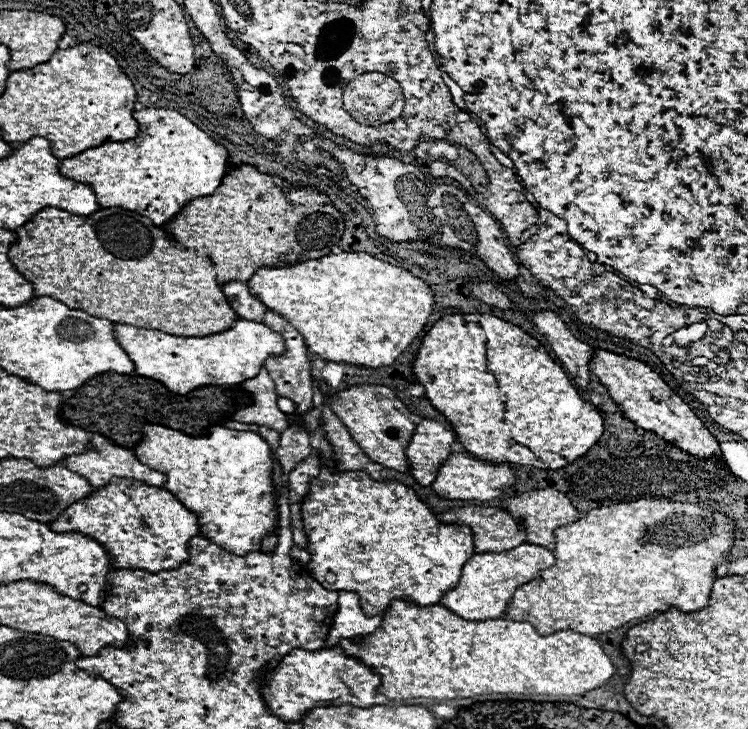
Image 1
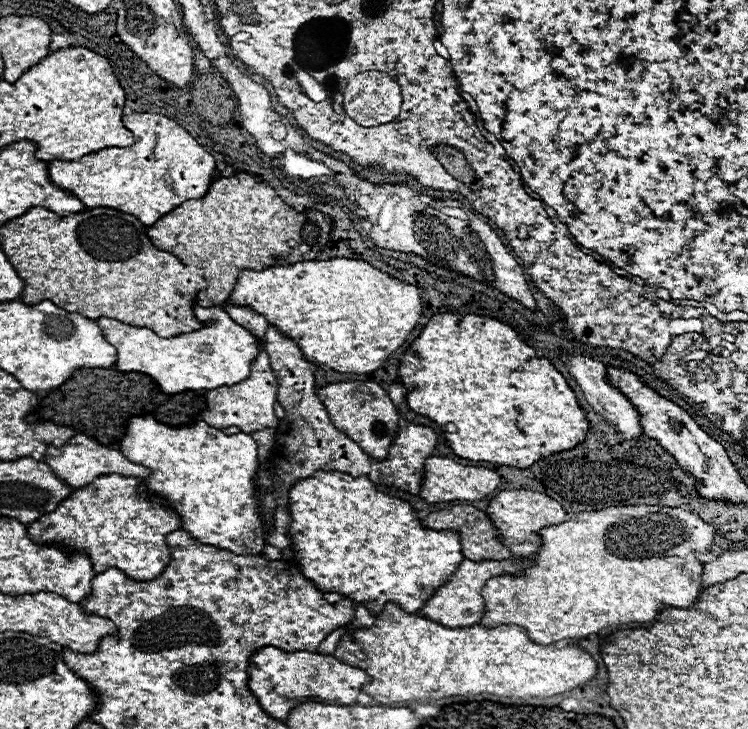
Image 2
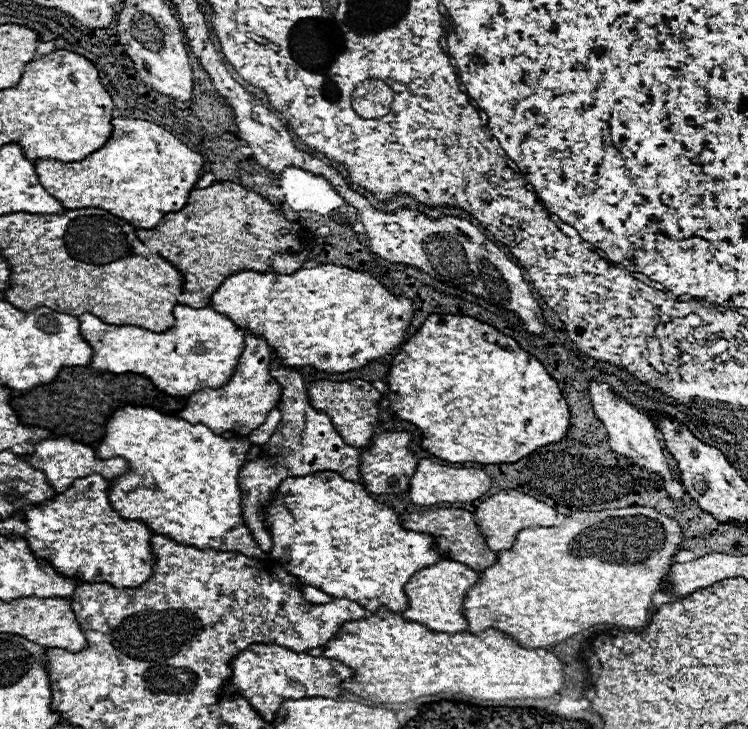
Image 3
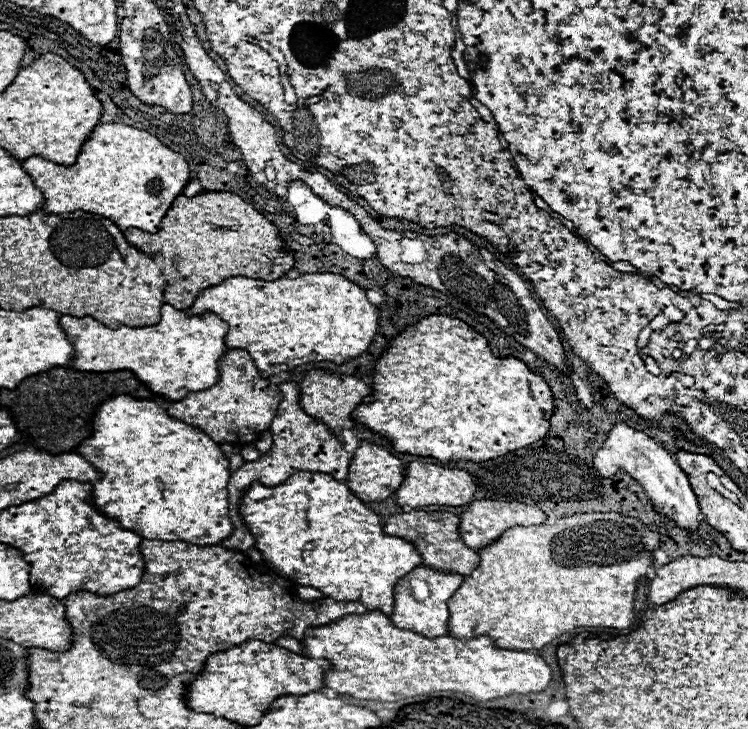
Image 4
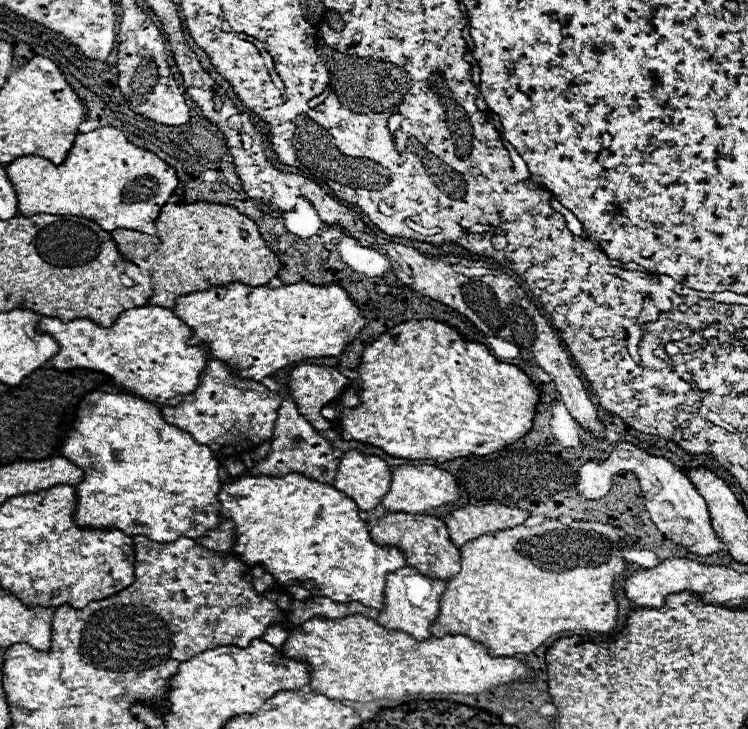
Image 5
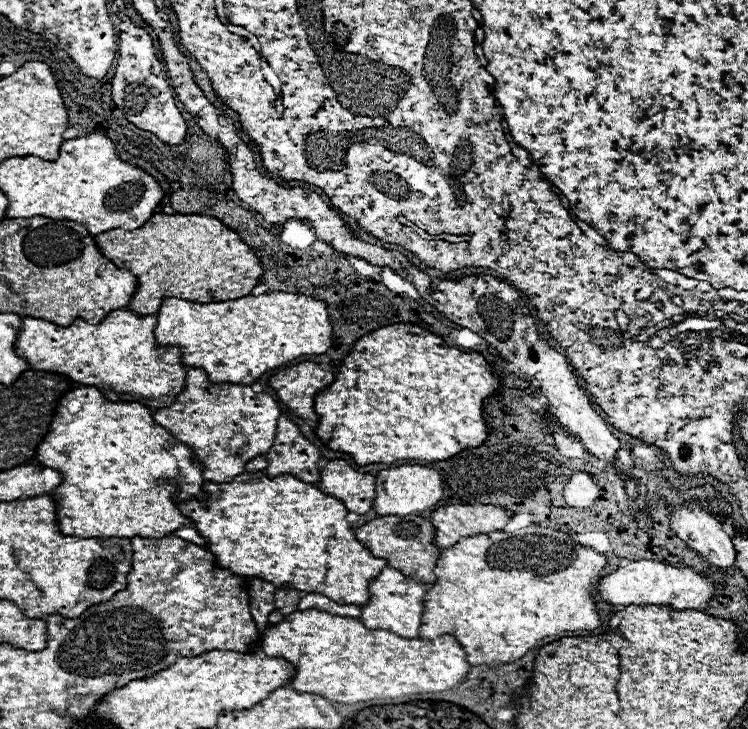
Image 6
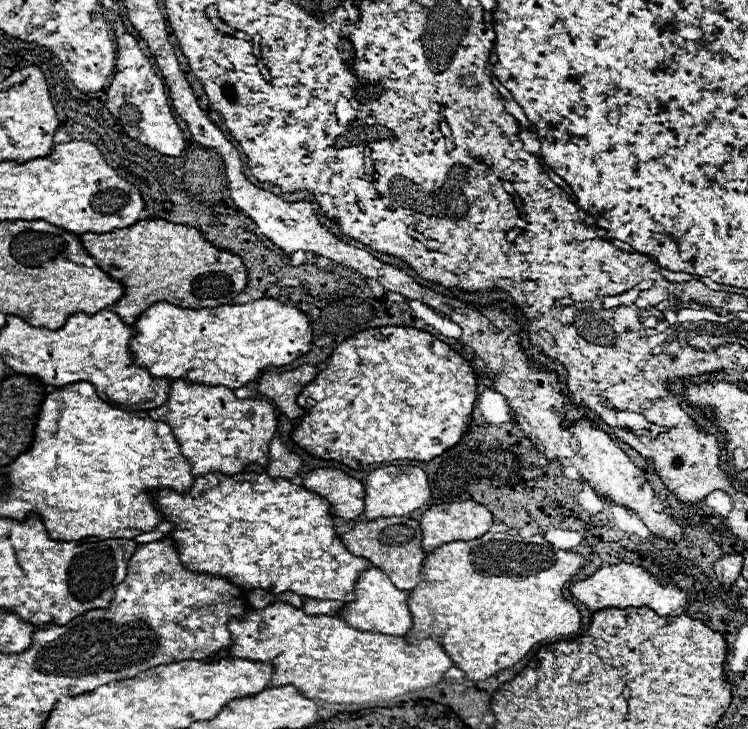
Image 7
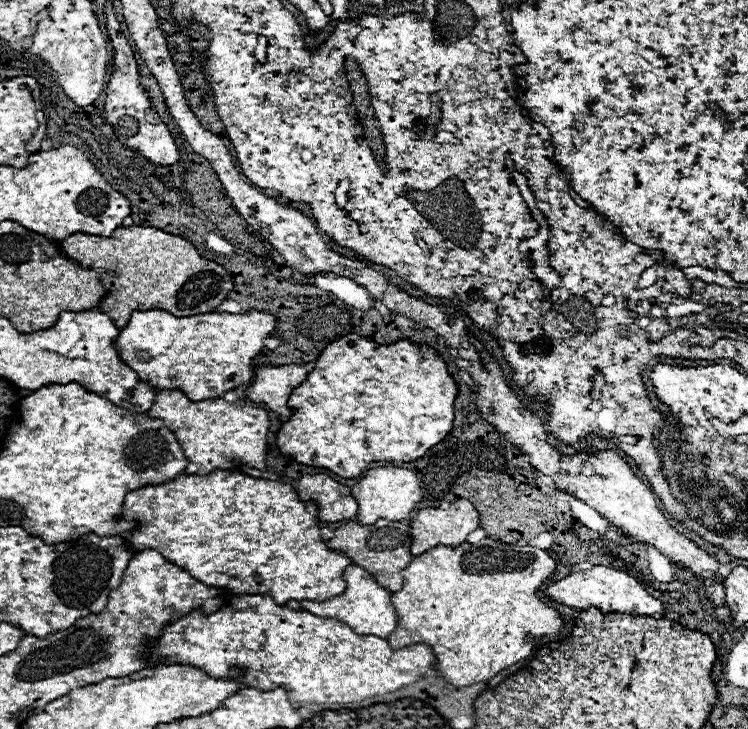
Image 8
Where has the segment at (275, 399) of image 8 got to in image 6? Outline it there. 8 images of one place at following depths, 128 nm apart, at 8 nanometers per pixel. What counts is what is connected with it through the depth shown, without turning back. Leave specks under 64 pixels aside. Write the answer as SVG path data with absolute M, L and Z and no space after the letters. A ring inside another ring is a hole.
M300 362L270 378L270 388L276 398L294 414L318 422L314 412L314 396L332 384L334 376L314 362Z

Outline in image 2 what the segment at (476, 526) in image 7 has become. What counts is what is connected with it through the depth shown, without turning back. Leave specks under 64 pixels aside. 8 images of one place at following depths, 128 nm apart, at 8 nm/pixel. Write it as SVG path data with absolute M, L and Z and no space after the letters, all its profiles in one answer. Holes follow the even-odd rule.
M502 490L502 492L498 492L490 500L486 514L490 516L494 528L498 530L502 544L512 552L512 556L534 554L540 548L538 530L566 522L566 512L556 500L552 500L540 492L532 492L532 490Z

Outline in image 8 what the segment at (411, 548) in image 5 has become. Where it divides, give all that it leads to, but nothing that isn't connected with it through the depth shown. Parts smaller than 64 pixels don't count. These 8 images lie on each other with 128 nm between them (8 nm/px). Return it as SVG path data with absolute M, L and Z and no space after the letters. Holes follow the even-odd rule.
M378 520L372 526L360 526L356 522L346 522L344 526L334 530L334 536L326 542L330 550L344 554L350 558L356 566L364 568L372 574L372 578L386 590L396 592L402 588L402 576L400 570L412 562L410 556L410 524L408 522L388 522Z

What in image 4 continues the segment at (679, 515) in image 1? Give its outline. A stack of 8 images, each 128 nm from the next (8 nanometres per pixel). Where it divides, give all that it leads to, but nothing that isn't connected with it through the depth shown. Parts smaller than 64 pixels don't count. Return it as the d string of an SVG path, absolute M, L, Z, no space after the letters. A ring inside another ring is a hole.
M606 512L606 514L574 514L568 518L558 518L554 524L536 524L536 526L514 526L508 528L500 538L490 542L484 548L478 548L480 564L478 568L472 570L470 576L464 576L464 582L460 588L450 596L448 600L448 636L452 638L478 638L478 636L490 636L492 642L498 648L506 650L540 650L542 646L550 644L554 638L562 636L564 632L572 632L574 628L630 628L632 622L636 620L634 612L634 594L636 594L636 584L640 578L646 578L646 568L652 564L652 552L660 546L660 536L656 532L650 532L640 520L622 516L616 512Z

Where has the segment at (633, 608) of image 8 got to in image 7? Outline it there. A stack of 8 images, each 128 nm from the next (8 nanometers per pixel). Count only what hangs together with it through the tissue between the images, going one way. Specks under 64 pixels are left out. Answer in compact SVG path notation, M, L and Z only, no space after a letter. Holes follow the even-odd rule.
M614 564L614 566L604 566L600 570L596 570L592 576L572 582L568 586L568 592L582 602L584 606L588 606L590 610L602 610L602 608L640 608L640 606L648 606L650 610L654 610L660 616L678 616L684 610L684 604L690 600L690 596L686 592L682 592L676 586L664 586L660 584L660 580L656 580L650 572L646 572L640 566L634 564Z

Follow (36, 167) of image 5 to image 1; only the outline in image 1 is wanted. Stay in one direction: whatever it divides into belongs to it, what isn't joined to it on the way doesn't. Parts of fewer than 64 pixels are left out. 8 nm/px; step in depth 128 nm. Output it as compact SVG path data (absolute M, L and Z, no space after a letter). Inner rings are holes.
M144 108L134 112L134 120L138 122L138 128L140 128L134 140L108 142L108 144L90 148L88 152L76 154L74 158L60 160L60 174L80 184L92 184L96 202L102 208L118 206L118 208L136 210L142 216L148 216L156 226L160 226L160 224L166 224L176 212L180 212L180 208L184 208L184 204L188 204L190 200L216 192L216 188L220 186L226 174L228 152L224 146L212 142L206 136L206 132L202 132L196 124L186 122L186 118L174 110Z

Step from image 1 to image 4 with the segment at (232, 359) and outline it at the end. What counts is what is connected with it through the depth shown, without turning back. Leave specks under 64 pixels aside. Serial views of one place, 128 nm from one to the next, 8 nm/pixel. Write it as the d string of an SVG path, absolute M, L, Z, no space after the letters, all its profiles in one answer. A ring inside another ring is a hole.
M168 304L160 308L160 322L154 326L120 326L112 330L92 316L60 316L60 326L74 348L70 360L74 368L88 368L92 372L130 370L154 394L172 402L182 400L190 392L206 390L218 380L216 362L226 352L224 334L228 332L226 322L214 314L188 318L182 310Z

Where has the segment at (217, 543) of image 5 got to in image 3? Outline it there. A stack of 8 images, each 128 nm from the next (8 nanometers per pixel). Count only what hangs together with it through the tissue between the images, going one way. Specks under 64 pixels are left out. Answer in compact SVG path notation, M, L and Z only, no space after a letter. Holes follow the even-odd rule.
M272 352L272 376L282 386L282 398L278 402L278 410L282 414L282 420L276 426L276 432L272 438L262 446L262 454L246 462L244 468L240 468L240 492L242 492L242 518L248 526L252 538L260 546L260 550L268 552L272 546L270 532L264 528L264 512L262 506L272 500L278 484L286 476L306 476L322 470L332 470L340 474L344 480L360 480L360 450L354 446L348 446L338 430L332 426L332 420L324 412L316 412L306 396L306 382L296 370L282 368Z

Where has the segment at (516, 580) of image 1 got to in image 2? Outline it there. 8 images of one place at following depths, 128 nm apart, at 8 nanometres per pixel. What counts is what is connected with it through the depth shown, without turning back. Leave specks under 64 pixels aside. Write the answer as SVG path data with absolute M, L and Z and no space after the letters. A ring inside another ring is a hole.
M510 558L510 560L486 560L486 562L472 562L472 560L462 560L456 568L456 572L424 602L424 606L418 610L420 616L430 618L432 622L438 622L446 628L462 628L462 626L474 626L480 622L482 610L484 610L484 600L480 596L480 588L488 578L502 576L506 572L518 574L528 566L526 558Z

